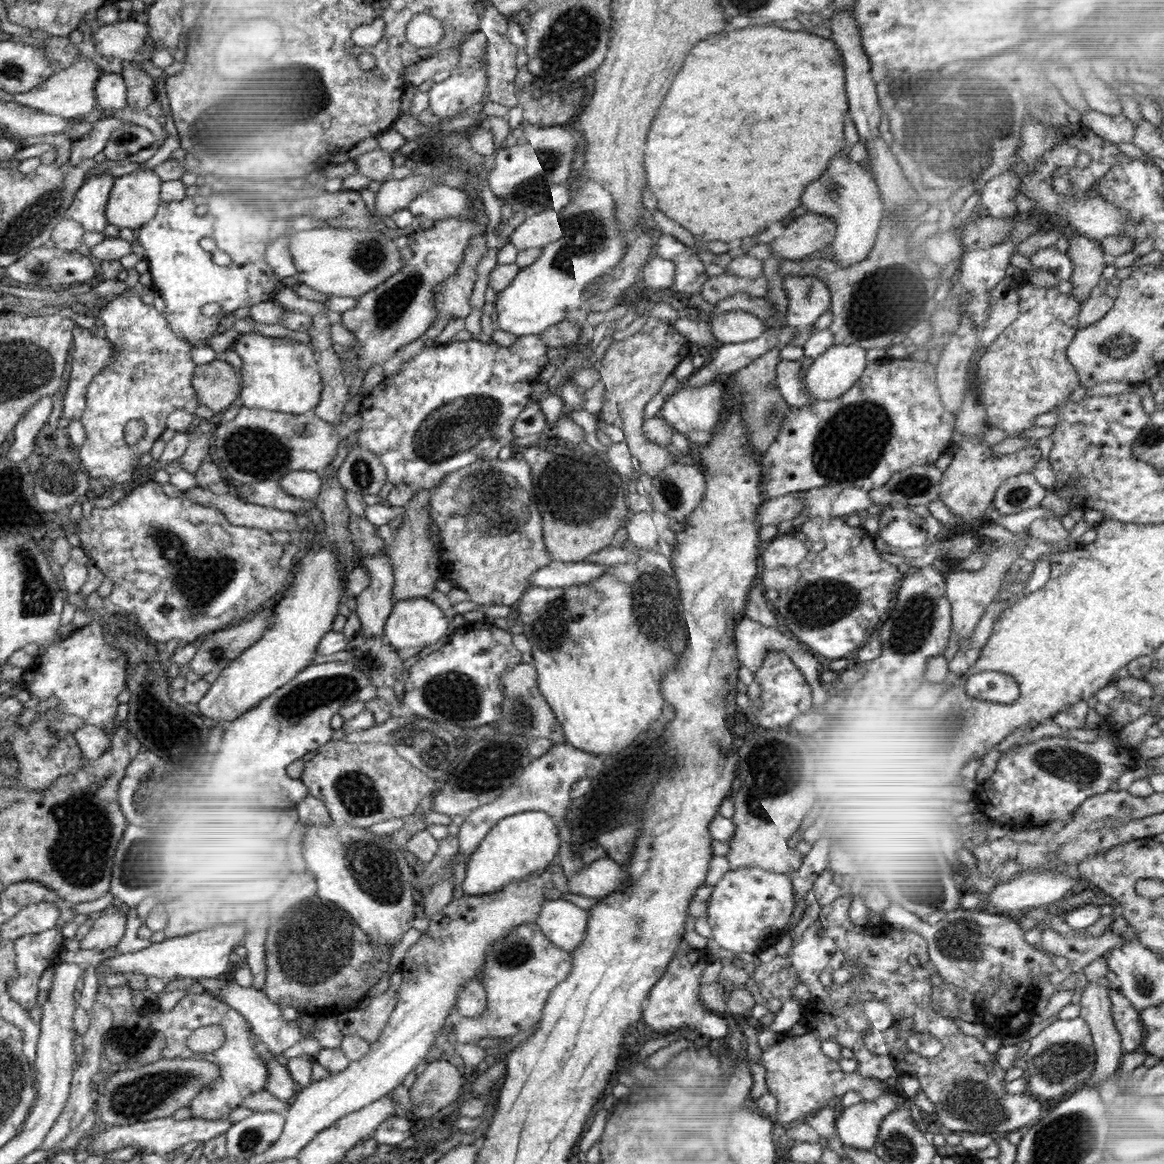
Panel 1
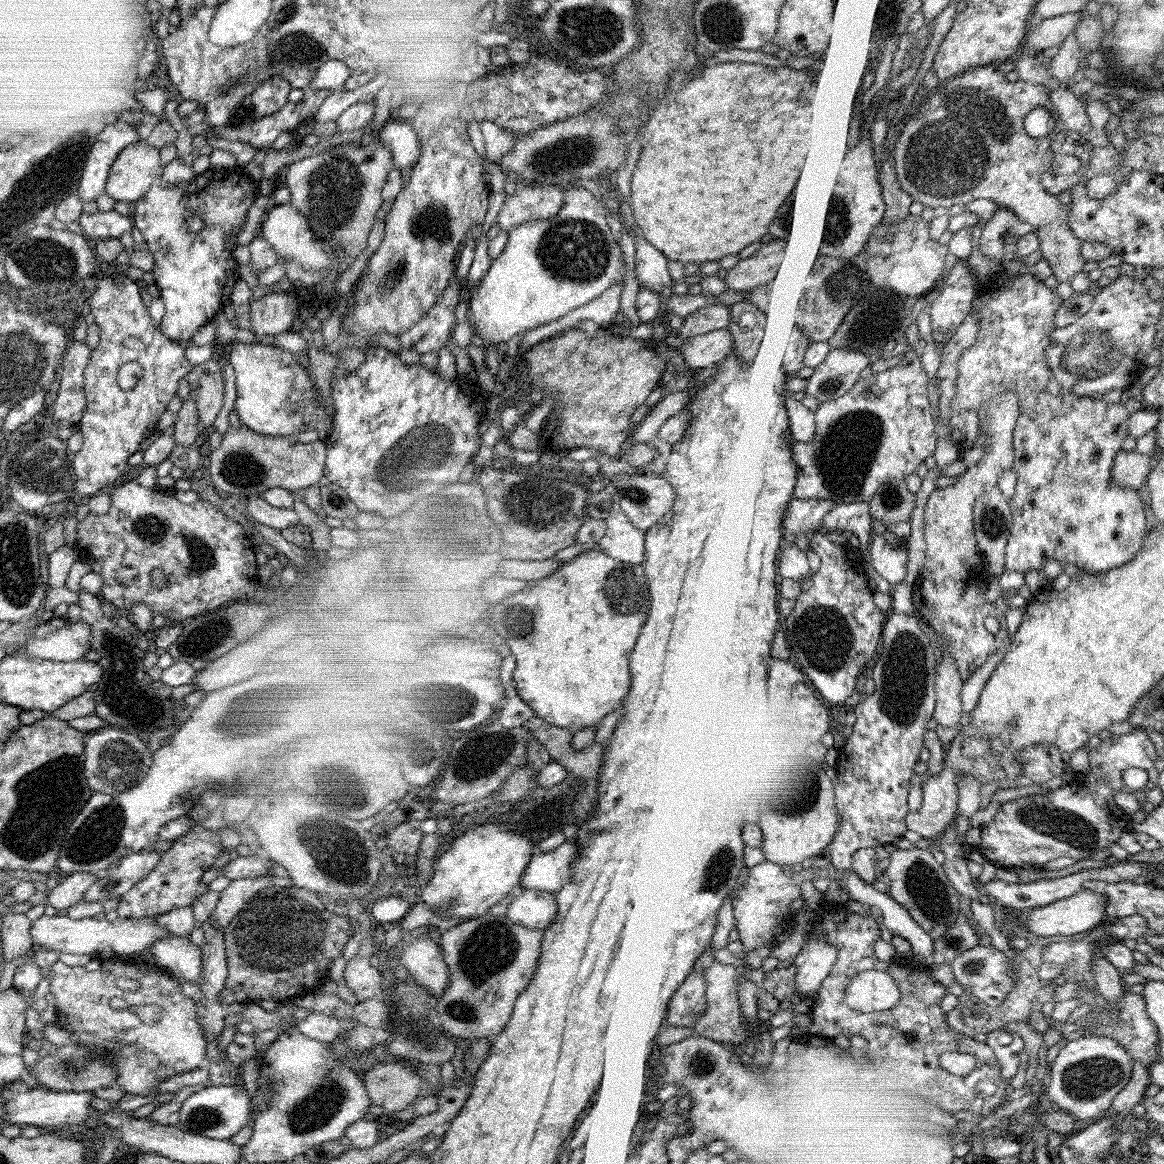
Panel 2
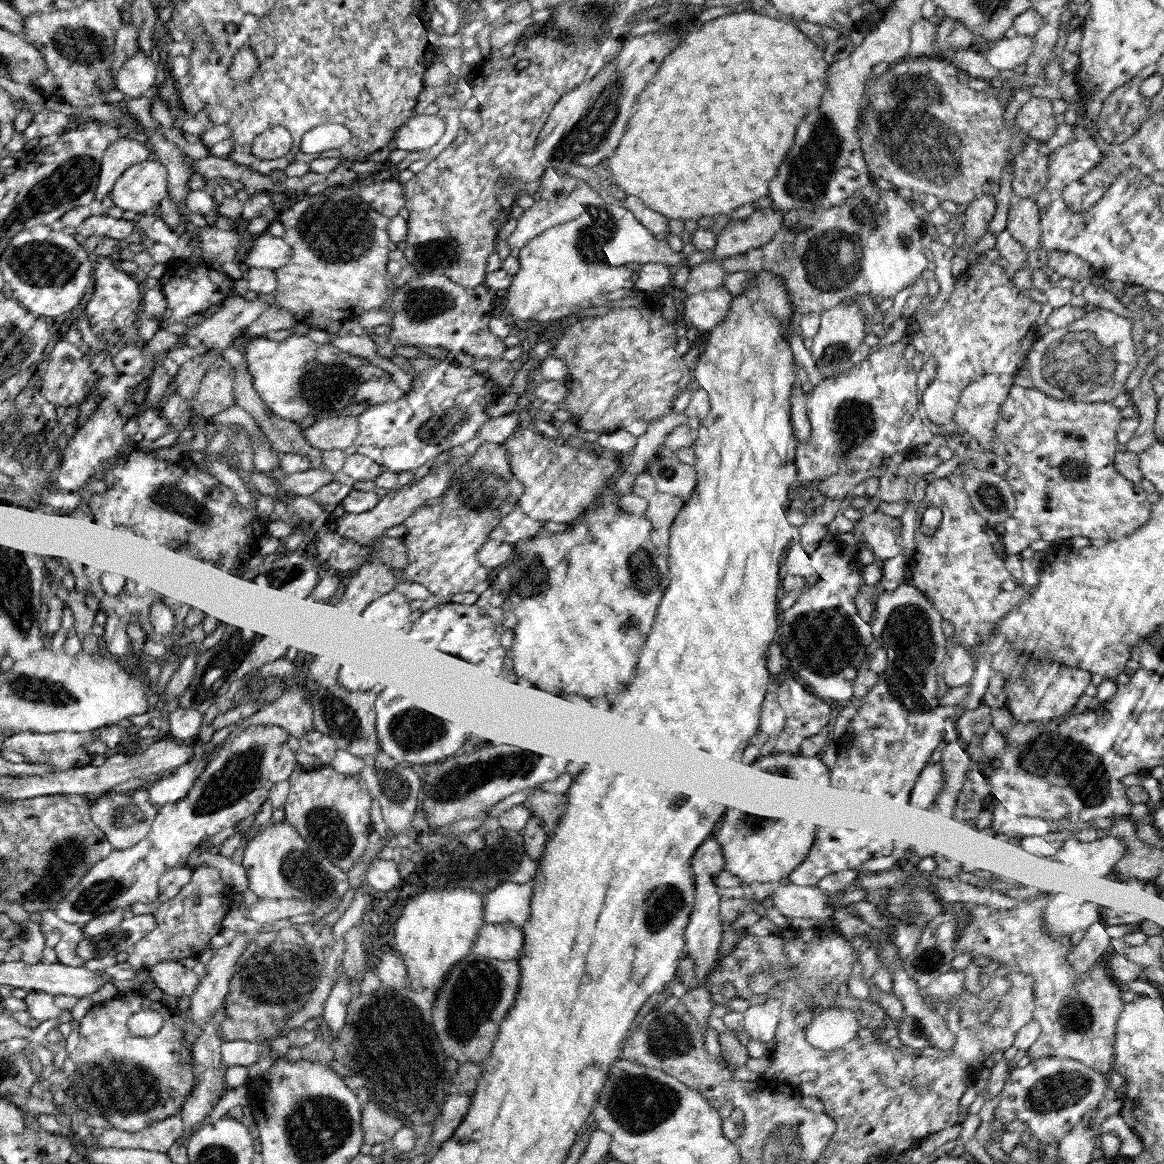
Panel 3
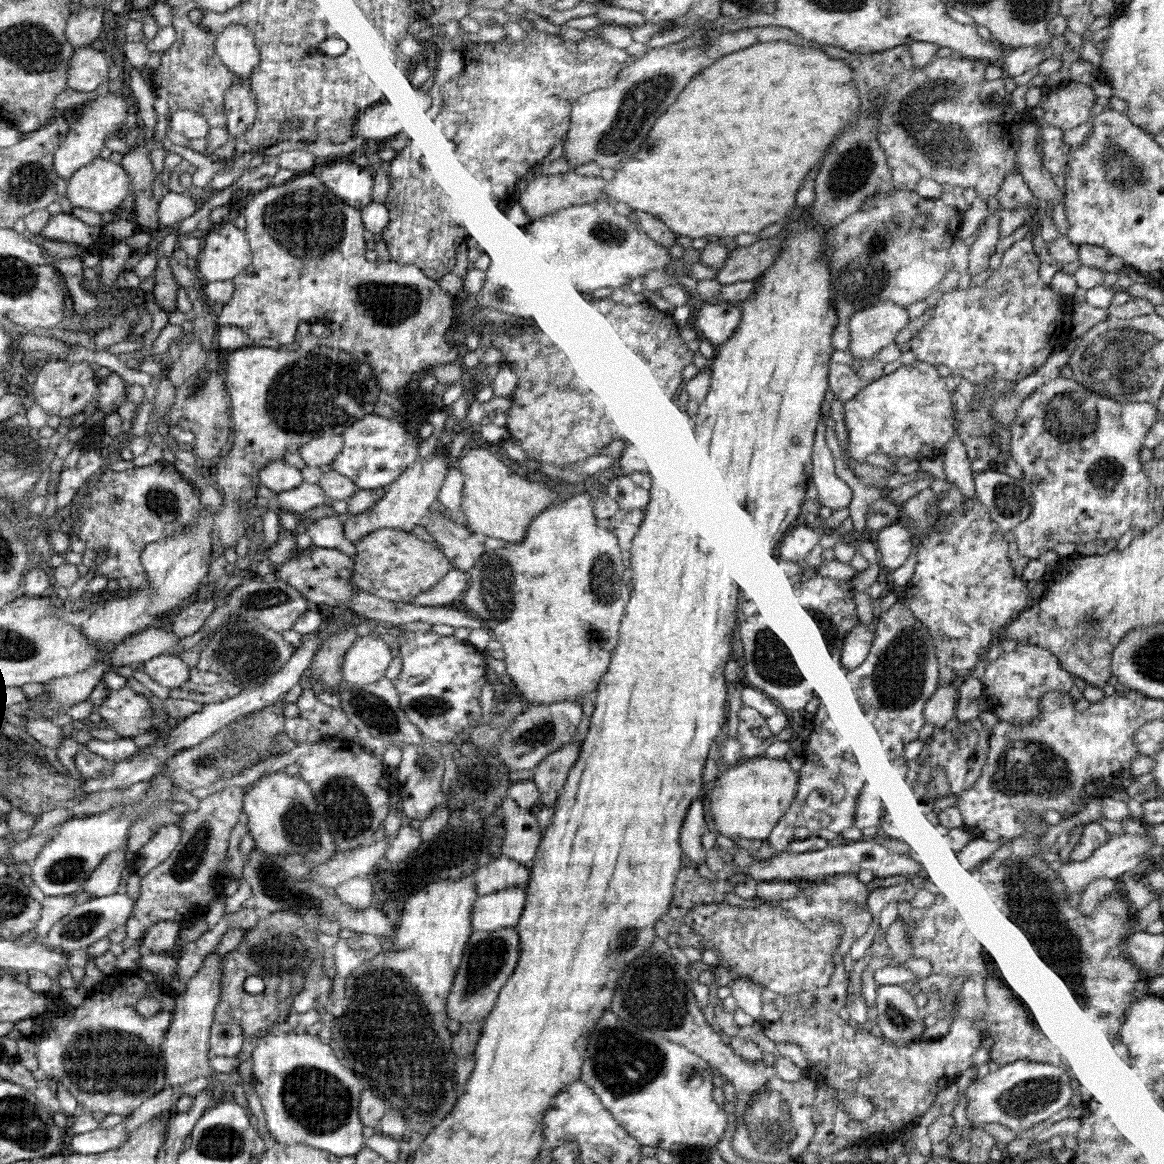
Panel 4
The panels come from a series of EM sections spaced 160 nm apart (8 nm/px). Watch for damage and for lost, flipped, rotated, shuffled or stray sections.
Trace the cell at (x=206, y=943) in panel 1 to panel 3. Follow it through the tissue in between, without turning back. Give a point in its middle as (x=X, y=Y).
(x=56, y=979)

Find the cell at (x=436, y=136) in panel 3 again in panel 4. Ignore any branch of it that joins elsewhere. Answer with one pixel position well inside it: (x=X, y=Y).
(x=385, y=121)

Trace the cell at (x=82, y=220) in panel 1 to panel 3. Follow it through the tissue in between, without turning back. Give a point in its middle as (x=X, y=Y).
(x=124, y=156)

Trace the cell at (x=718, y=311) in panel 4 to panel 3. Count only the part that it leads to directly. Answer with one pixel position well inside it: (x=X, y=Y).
(x=706, y=310)

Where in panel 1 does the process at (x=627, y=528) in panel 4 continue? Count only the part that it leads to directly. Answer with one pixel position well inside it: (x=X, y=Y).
(x=644, y=531)

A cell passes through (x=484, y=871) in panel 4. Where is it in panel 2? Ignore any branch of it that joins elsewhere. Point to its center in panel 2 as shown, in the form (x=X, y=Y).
(x=547, y=871)

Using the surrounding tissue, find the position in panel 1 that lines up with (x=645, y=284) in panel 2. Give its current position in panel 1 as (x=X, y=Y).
(x=661, y=258)

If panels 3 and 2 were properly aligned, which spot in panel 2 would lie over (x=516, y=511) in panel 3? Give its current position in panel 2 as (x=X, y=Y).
(x=487, y=547)

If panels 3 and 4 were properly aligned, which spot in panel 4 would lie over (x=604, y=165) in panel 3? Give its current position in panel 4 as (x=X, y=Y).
(x=626, y=179)

